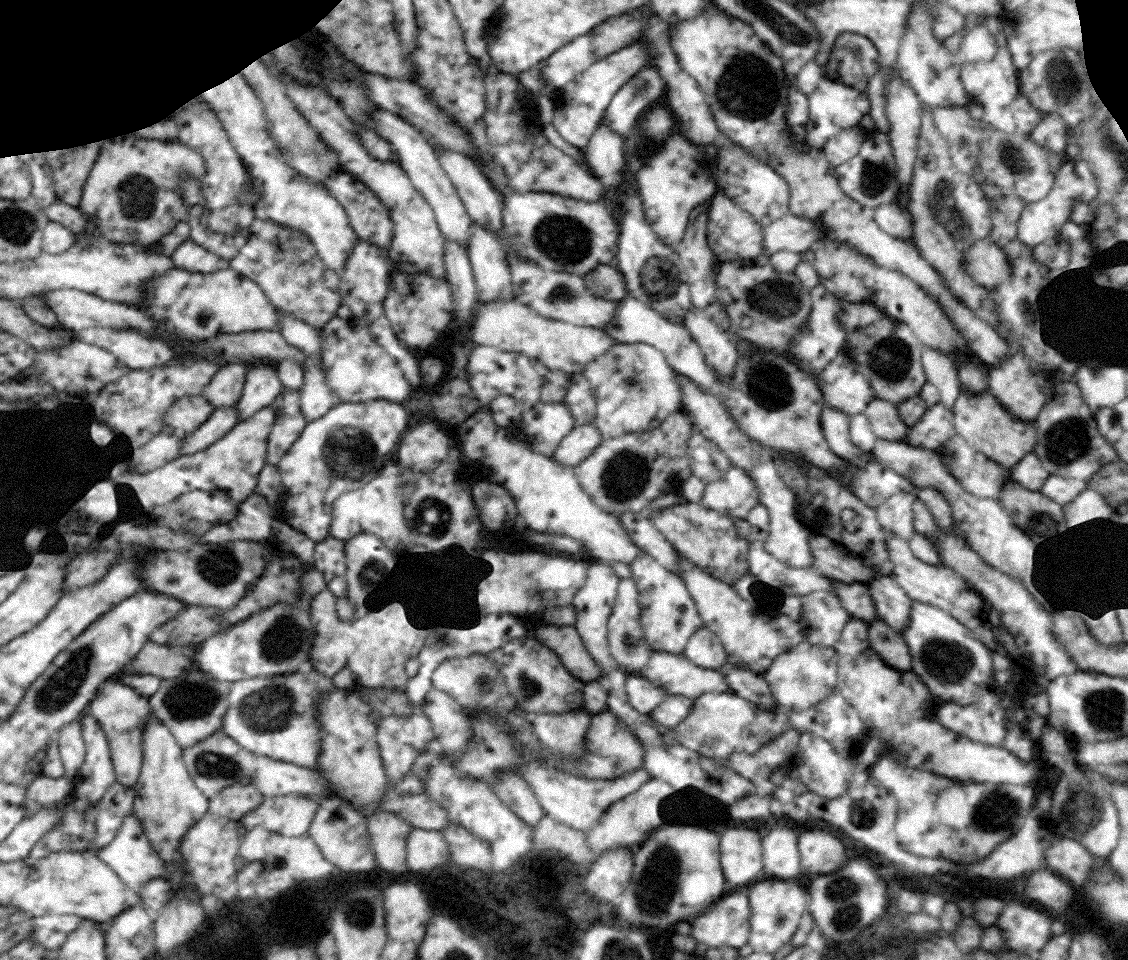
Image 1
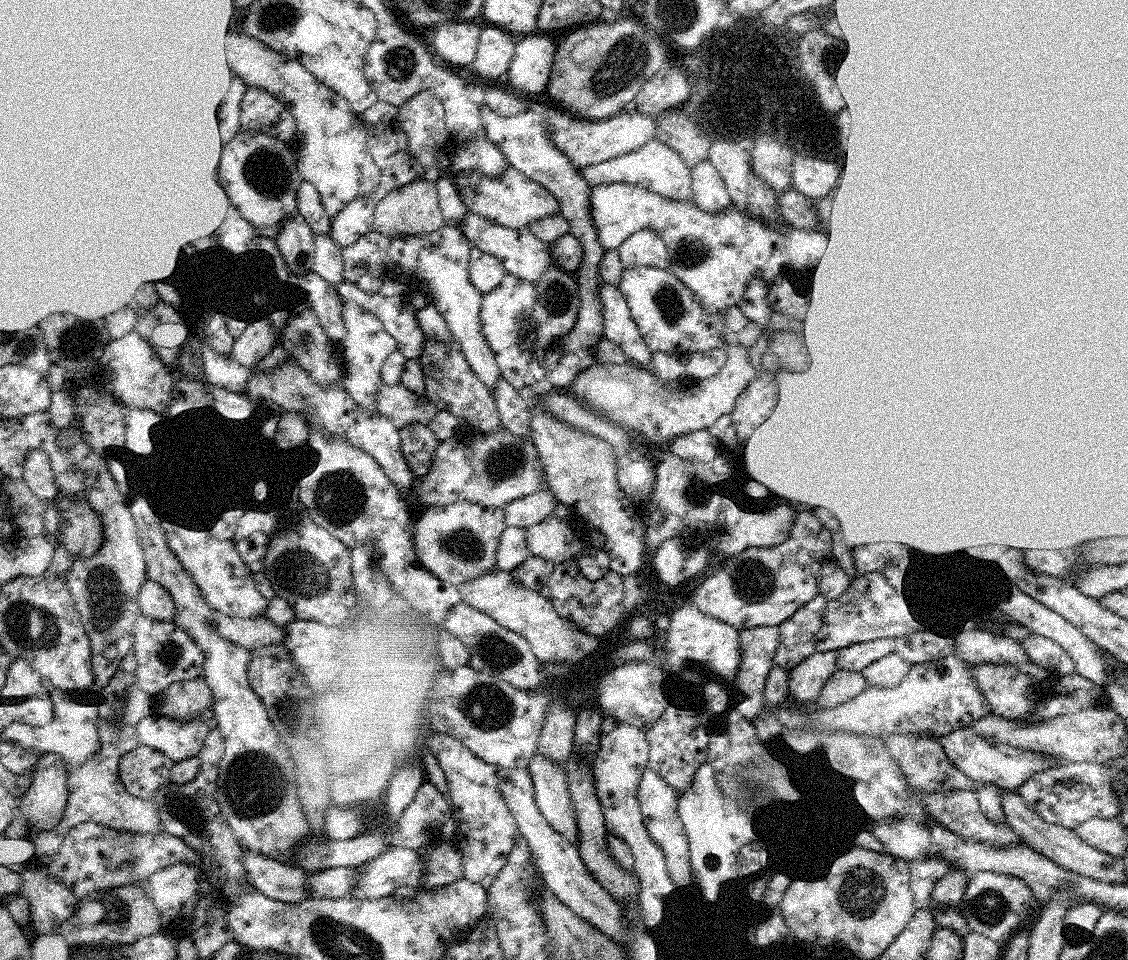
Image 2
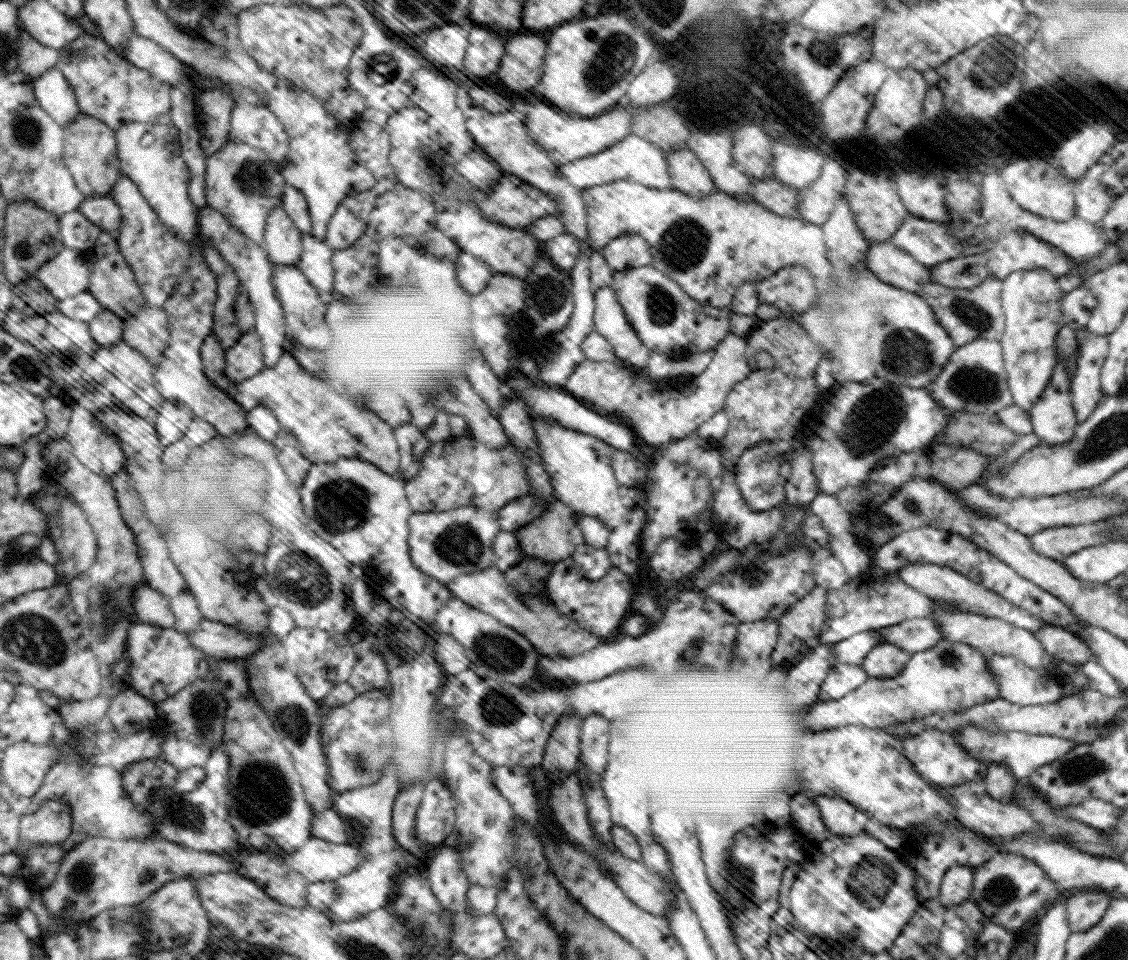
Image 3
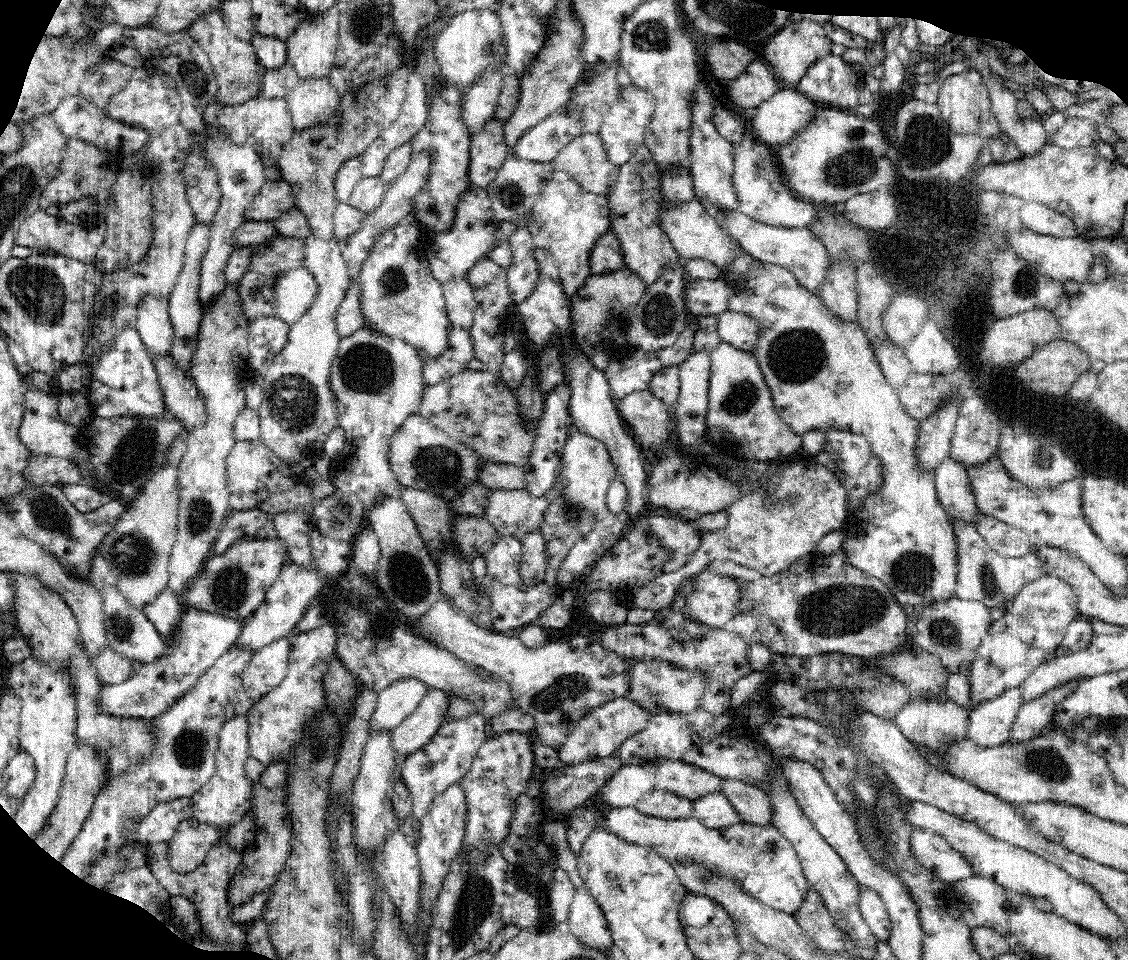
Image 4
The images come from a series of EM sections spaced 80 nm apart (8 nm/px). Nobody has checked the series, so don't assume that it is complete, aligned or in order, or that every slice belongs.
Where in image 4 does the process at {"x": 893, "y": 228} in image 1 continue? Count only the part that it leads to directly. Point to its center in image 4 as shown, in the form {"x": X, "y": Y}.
{"x": 153, "y": 322}

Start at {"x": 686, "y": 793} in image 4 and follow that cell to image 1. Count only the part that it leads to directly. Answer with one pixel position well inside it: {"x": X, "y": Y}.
{"x": 222, "y": 418}

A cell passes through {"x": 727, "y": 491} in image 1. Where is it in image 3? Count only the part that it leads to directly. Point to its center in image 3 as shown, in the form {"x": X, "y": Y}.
{"x": 393, "y": 409}

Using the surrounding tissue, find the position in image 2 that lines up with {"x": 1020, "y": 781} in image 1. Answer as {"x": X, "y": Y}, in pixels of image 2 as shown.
{"x": 242, "y": 39}

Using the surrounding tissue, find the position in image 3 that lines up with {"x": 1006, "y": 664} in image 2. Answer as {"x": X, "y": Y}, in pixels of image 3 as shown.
{"x": 1011, "y": 650}

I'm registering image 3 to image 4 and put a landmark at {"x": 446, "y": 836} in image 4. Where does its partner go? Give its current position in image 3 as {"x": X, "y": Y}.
{"x": 677, "y": 838}

